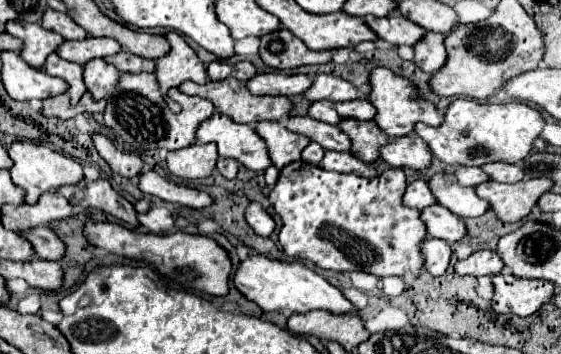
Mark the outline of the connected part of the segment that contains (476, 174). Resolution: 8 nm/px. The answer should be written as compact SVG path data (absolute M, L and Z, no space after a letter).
M456 166L454 176L458 184L462 186L474 186L474 184L480 184L482 180L488 180L488 176L480 168L474 168L474 166Z

